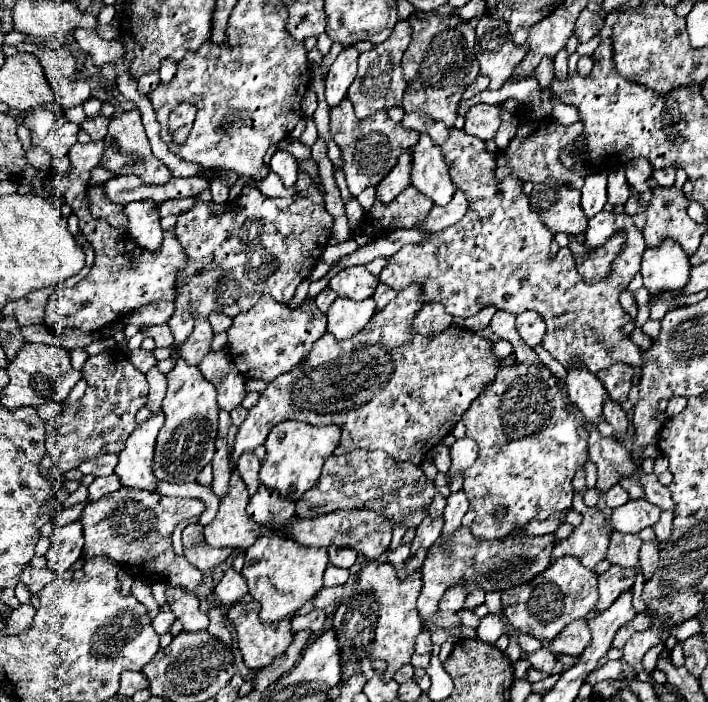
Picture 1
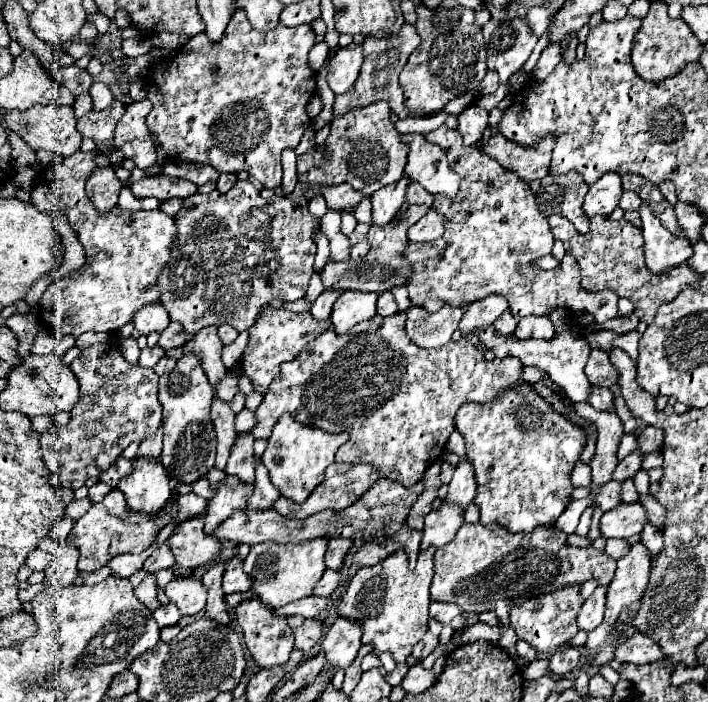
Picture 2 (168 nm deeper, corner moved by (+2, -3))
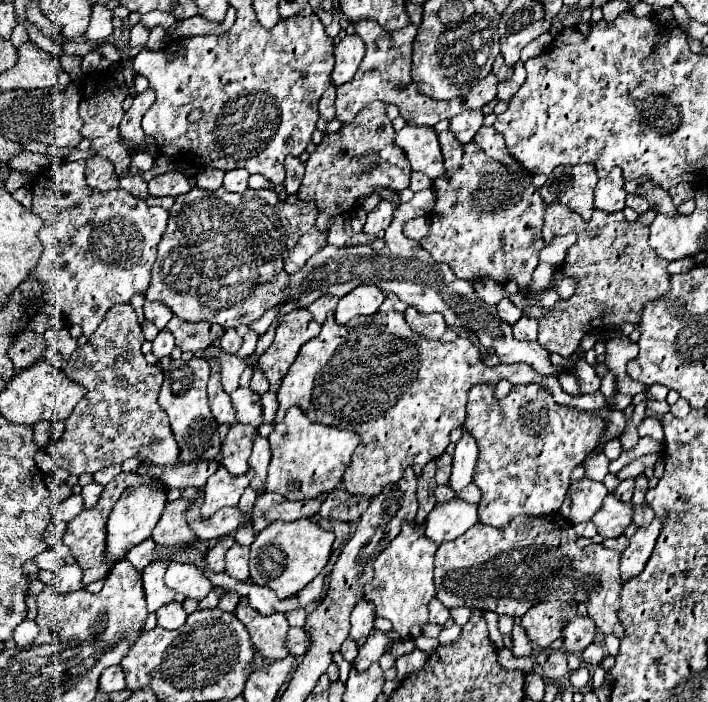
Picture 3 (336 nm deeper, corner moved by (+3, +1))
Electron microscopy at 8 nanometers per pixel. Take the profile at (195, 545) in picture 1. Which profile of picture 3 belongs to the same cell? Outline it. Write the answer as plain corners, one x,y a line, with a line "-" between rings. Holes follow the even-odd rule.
175,500
175,502
167,502
161,520
157,522
155,530
153,530
153,540
161,546
169,546
169,548
187,548
191,544
197,542
197,536
189,530
187,520
185,520
185,512
191,508
189,500

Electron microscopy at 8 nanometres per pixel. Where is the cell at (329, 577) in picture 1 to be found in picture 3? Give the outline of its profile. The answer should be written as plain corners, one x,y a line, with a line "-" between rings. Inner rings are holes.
319,574
313,582
309,582
309,588
305,588
305,592
299,592
299,594
297,594
297,598
301,598
301,608
309,606
313,600
317,600
317,598
321,596
323,584
325,584
325,576

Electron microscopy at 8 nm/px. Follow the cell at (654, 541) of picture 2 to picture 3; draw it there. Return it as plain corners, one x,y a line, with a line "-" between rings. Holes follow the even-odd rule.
645,504
645,506
637,506
633,508
633,524
637,524
637,528
647,528
655,518
655,512

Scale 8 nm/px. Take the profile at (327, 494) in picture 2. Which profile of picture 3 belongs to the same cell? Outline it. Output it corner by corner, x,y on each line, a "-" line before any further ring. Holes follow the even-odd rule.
263,492
255,506
253,506
253,530
261,532
265,526
269,526
273,520
299,520
299,518
313,518
319,512
319,506
327,494
321,494
311,500
301,500
301,502
291,502
281,494
275,492

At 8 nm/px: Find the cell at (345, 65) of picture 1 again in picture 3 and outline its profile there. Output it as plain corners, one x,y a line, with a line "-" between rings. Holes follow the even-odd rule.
343,36
343,40
335,46
335,68
331,72
331,82
335,86
341,86
349,82
365,54
365,44
361,38
353,36

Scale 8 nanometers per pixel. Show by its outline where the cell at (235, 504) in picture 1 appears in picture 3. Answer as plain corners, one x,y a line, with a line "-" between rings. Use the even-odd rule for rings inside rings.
223,466
207,480
205,484
205,498
201,506
201,516
209,518
223,506
237,506
241,494
249,486
253,478
253,472
247,472
243,476
231,476

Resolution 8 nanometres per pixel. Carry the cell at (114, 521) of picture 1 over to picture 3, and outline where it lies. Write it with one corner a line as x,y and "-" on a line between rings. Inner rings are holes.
111,480
105,486
99,504
89,510
83,510
75,520
69,522
69,526
65,530
65,544
71,548
75,560
79,562
79,566
83,570
83,584
89,584
93,580
101,580
109,572
109,564
105,560
105,540
107,540
105,522
107,522
107,516
111,514
111,506
115,502
117,502
117,480

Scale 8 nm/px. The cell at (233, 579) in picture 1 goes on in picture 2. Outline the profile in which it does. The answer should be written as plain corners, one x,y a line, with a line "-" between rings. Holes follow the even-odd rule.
234,556
228,564
226,564
226,572
224,572
224,592
232,594
232,592
248,592
250,590
250,578
244,574
242,570
242,560
240,556

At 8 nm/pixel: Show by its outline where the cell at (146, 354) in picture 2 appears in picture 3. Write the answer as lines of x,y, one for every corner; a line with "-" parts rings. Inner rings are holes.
161,330
161,332
157,334
157,338
153,340
153,350
151,350
151,352
153,352
157,358
161,358
161,356
169,356
169,354
173,352
173,348
175,348
173,334
167,332
167,330

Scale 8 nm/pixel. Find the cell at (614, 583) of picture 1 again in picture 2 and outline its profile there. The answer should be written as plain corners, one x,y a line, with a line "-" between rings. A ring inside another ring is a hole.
598,586
594,594
582,604
576,616
578,628
584,632
592,632
594,628
598,628
604,620
604,610
606,610
606,588

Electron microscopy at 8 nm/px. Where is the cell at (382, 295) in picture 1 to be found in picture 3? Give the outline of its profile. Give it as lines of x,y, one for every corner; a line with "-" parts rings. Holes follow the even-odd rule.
387,294
385,302
379,306
379,310
381,310
381,312
389,312
389,310
405,312
405,308
407,308
407,304
405,304
405,302
401,302
401,300
399,300
397,296
393,296
393,294

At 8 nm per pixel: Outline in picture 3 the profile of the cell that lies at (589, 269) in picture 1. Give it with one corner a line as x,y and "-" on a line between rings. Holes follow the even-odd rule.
549,204
545,212
545,226
543,226
545,242
549,242
557,234
569,234
569,232
577,234
577,242
567,250
567,256
561,264
561,272
577,278
577,290
567,302
559,300
547,316
539,318
539,344
547,348
551,354
555,352
555,354
561,354
563,358
569,356
573,348
577,348
577,340
581,340
585,332
603,332
603,328
607,326
621,326
625,322
639,324
641,310
645,308
645,304
665,296
671,288
671,282
669,282
671,276
667,272
669,262
661,260
653,252
653,248
647,244
649,228
643,226
641,222
629,222
625,220
621,212
607,214
601,210
595,210
591,216
591,222
585,222
581,220
581,216
573,214
573,210
561,204

